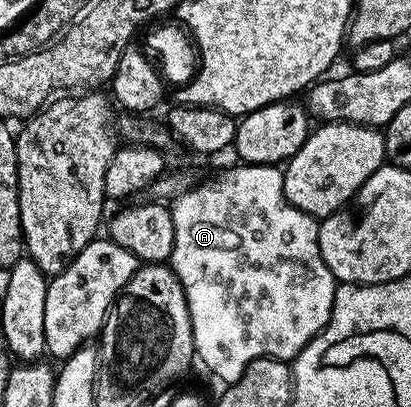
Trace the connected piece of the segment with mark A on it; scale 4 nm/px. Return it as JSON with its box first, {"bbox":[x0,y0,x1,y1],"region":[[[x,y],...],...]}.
{"bbox":[170,163,337,383],"region":[[[236,163],[233,169],[217,175],[205,185],[193,184],[192,188],[180,194],[171,202],[172,222],[174,223],[174,247],[170,258],[170,268],[178,275],[184,288],[184,298],[188,304],[188,314],[192,320],[192,348],[198,361],[201,361],[218,380],[231,383],[242,379],[242,371],[254,359],[273,357],[279,361],[291,362],[326,327],[332,314],[332,304],[336,294],[337,279],[326,267],[318,247],[320,227],[317,218],[302,212],[286,199],[284,175],[275,165],[249,165]]]}

